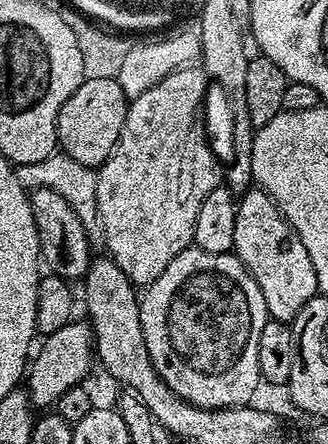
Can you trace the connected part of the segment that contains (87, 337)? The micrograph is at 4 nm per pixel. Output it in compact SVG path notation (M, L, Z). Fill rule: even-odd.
M85 321L63 325L63 329L44 336L40 343L27 367L27 394L34 408L49 409L57 404L63 393L67 393L67 389L82 386L86 382L89 366L94 366L95 363L95 344L92 330Z

